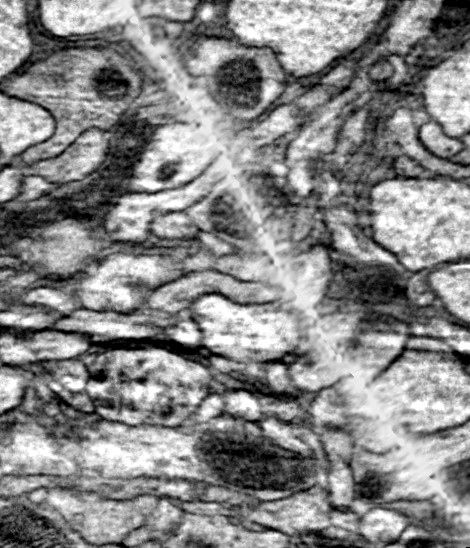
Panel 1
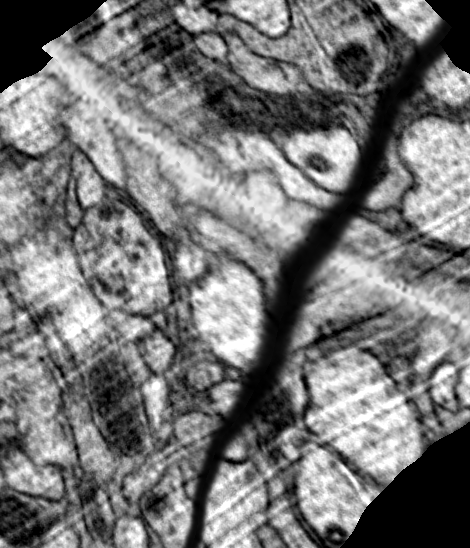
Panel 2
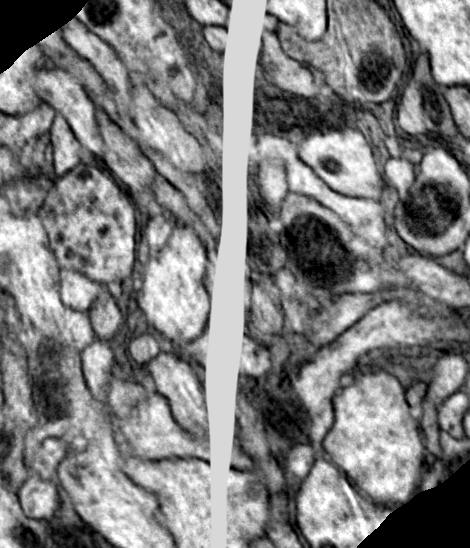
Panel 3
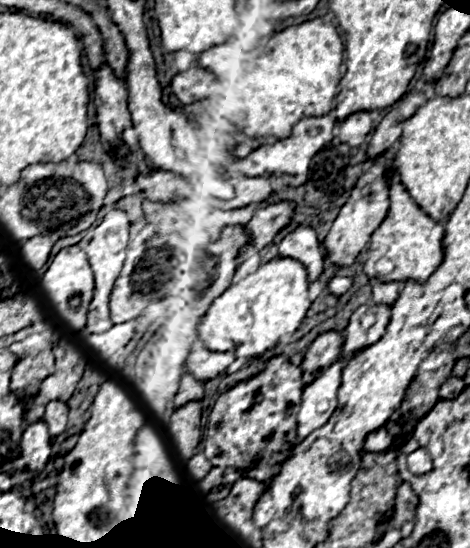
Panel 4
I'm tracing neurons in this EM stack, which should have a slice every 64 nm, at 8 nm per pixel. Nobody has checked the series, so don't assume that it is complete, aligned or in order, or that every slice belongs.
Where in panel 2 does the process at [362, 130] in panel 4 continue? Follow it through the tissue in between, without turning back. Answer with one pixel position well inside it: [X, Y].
[290, 441]

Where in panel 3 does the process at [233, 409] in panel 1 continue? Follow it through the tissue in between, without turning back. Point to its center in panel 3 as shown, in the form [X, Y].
[104, 318]

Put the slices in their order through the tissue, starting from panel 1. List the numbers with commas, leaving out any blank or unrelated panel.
1, 2, 3, 4

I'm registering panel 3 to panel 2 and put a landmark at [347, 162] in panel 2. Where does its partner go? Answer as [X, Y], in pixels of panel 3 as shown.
[358, 167]

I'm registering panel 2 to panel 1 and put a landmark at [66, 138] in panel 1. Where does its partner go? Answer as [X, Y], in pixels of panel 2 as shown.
[277, 52]

